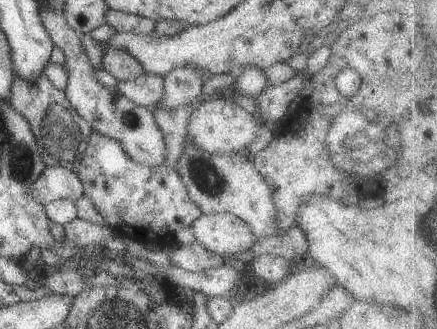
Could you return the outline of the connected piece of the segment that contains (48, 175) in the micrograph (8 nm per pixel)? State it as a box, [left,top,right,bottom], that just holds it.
[31,166,84,205]

